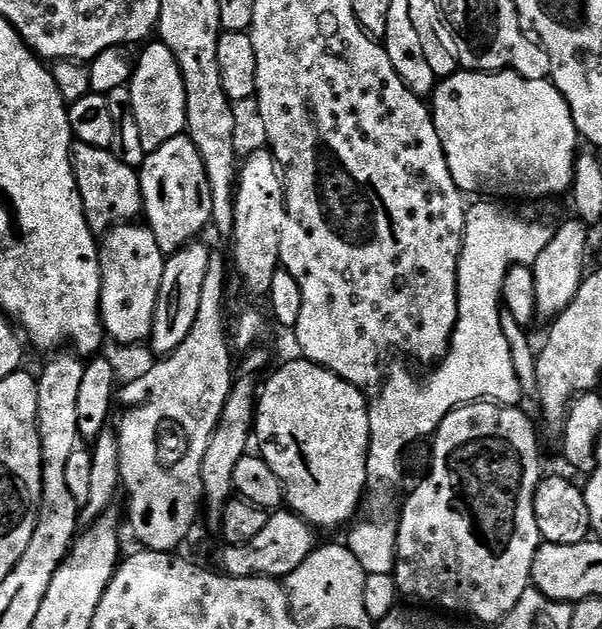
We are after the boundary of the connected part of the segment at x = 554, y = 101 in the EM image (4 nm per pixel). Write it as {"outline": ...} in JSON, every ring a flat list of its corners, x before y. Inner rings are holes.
{"outline":[[461,68,450,78,438,81,431,95,431,113,435,132,439,132,439,140,445,146,447,168,455,184,466,195,472,196,481,189,489,196,518,194,521,198,545,198,564,190,566,193,572,187,579,135,571,108,552,81,524,78,509,68,496,72]]}

